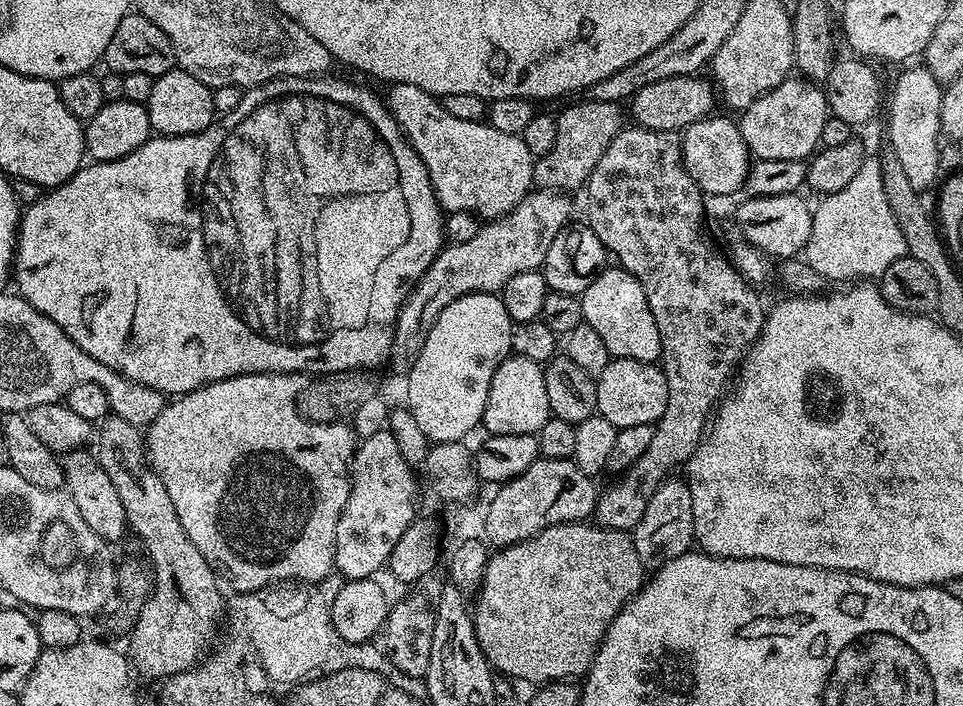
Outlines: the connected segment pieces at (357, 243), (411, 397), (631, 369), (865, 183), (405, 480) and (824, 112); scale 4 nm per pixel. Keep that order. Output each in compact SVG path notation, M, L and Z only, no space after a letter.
M325 74L323 76L287 76L281 80L271 80L260 85L259 88L247 89L242 102L238 102L238 106L234 106L234 110L223 113L212 121L211 126L198 134L186 134L185 136L156 134L145 144L138 146L138 150L126 154L126 158L101 160L89 163L87 166L81 166L65 184L58 184L55 188L45 191L38 202L29 204L23 209L20 217L20 230L16 233L15 291L26 302L30 302L30 306L34 306L34 310L38 310L43 316L49 316L55 324L62 326L62 330L66 330L68 337L74 342L78 342L78 346L82 346L82 350L86 350L86 354L90 354L90 358L98 358L98 362L110 366L110 370L118 370L118 374L122 374L142 386L150 386L154 390L164 393L168 398L182 396L204 384L213 384L226 378L249 376L259 372L343 374L357 370L376 370L372 368L378 367L383 360L385 363L389 359L394 330L396 329L396 315L399 314L400 307L408 299L408 295L422 278L422 274L426 274L426 270L432 265L441 248L445 247L445 213L436 201L436 191L432 188L422 158L418 158L418 154L410 146L410 142L392 116L387 103L381 97L379 100L368 88L359 88L358 85L351 84L348 80L335 80L334 77L335 75Z
M494 292L466 294L438 314L414 366L406 373L408 413L432 444L463 441L481 427L490 378L512 352L513 327L503 299Z
M609 359L606 370L595 377L599 416L606 418L618 430L630 426L655 425L662 418L668 401L668 387L663 371L655 363L647 364L637 360Z
M865 158L862 162L862 167L858 170L858 174L854 174L852 181L848 183L845 188L838 190L838 194L830 194L823 197L819 201L820 205L815 205L812 213L812 225L810 226L810 238L806 242L804 251L802 253L802 259L805 260L811 267L819 274L822 274L828 282L834 282L834 280L844 280L840 282L872 282L881 276L886 270L886 266L890 266L890 262L894 262L898 258L902 258L906 255L908 247L906 242L902 238L902 230L898 230L898 222L894 218L894 210L890 210L890 202L886 202L886 189L882 186L882 170L880 169L879 159Z
M391 430L378 434L370 434L370 438L360 440L356 455L352 457L352 485L350 498L342 510L342 518L338 518L338 534L334 550L334 568L345 581L367 580L377 575L379 568L388 563L394 546L398 546L398 538L406 534L406 526L410 526L418 518L416 512L416 478L412 474L413 465L402 458L402 450L398 450L396 436Z
M789 78L774 86L774 90L759 96L749 108L743 109L738 123L749 153L755 159L794 158L807 161L821 147L822 126L826 126L829 115L828 99L813 81Z

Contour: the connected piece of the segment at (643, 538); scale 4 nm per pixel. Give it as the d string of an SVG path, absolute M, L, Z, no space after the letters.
M669 475L650 494L650 502L646 502L646 510L642 514L642 522L631 533L634 550L638 550L640 561L645 569L655 570L686 554L693 547L696 535L694 534L694 506L690 506L690 490L687 479Z

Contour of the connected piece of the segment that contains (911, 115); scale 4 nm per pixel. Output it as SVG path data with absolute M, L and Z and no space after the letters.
M917 66L908 68L892 84L892 97L887 97L886 112L888 108L888 140L887 143L898 154L902 166L906 170L906 178L910 178L910 186L918 190L925 190L932 183L937 183L936 175L941 175L939 164L940 149L942 147L942 133L940 130L940 115L944 105L944 92L941 84L930 74L927 68Z

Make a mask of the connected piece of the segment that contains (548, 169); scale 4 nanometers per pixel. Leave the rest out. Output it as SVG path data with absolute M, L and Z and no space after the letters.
M585 98L581 104L570 105L556 120L556 137L552 140L552 149L541 160L539 157L533 163L533 185L540 190L561 194L572 194L575 188L583 189L594 166L598 166L598 158L606 154L606 146L610 146L625 123L620 110L620 104L598 102L591 98Z

